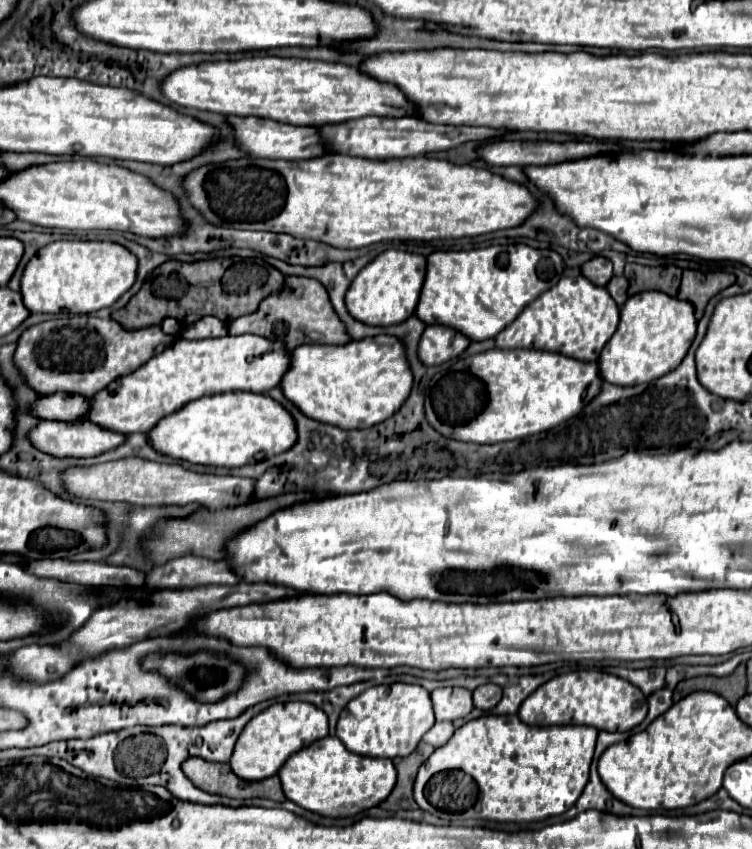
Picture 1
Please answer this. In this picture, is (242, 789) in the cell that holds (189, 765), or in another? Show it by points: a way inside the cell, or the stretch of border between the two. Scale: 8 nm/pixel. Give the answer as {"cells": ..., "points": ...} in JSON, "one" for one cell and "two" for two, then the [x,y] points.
{"cells":"one","points":[[215,783]]}

